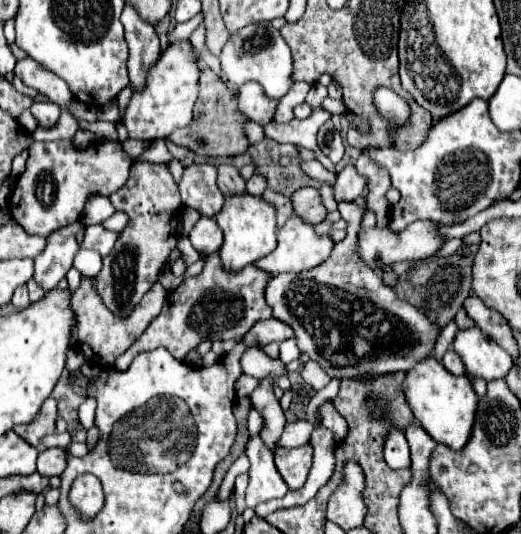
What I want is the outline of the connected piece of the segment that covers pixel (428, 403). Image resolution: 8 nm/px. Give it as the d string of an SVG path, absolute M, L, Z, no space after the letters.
M429 358L429 362L421 362L417 370L407 372L405 396L417 422L435 442L445 444L455 452L465 448L473 432L473 422L479 402L471 382L465 376L453 376L435 358Z

